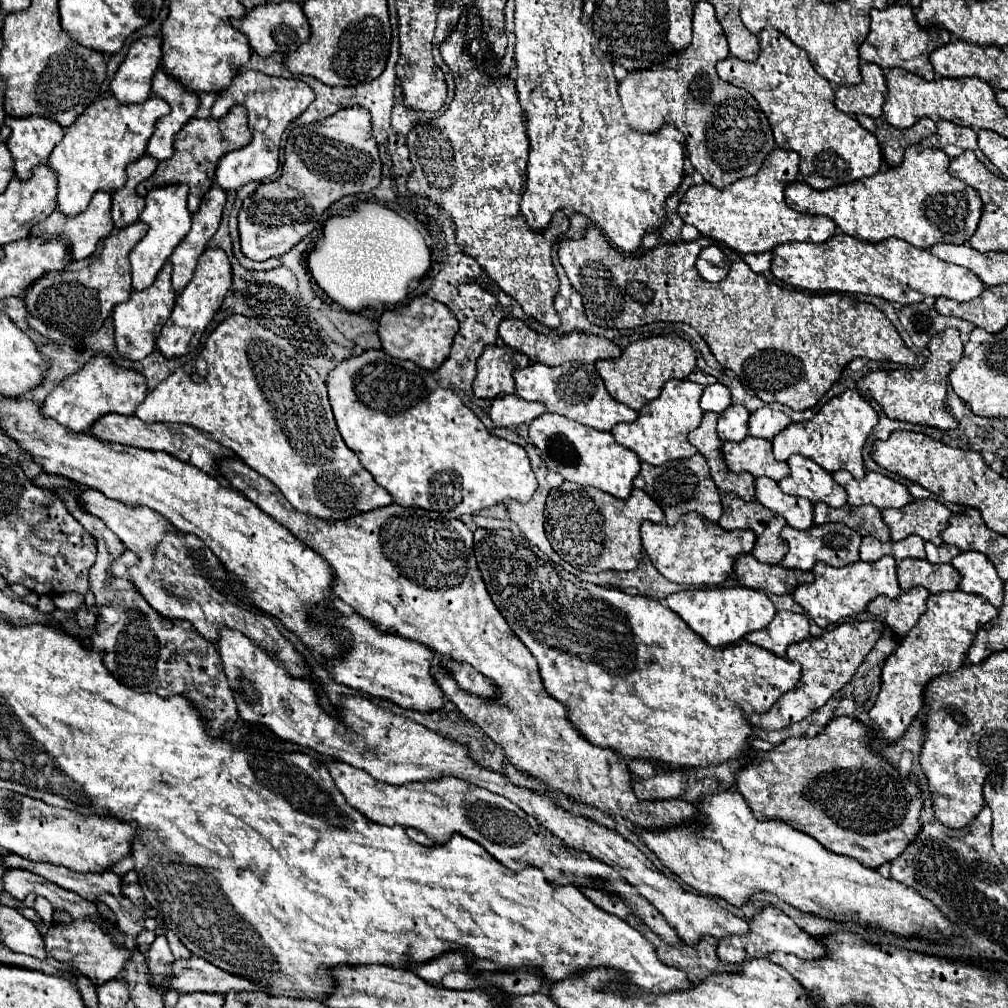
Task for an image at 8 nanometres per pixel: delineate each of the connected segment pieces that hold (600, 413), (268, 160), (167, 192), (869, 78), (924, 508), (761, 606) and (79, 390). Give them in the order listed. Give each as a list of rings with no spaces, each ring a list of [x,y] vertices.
[[[532,363],[514,373],[516,395],[526,401],[540,401],[546,405],[548,413],[560,413],[568,419],[574,419],[582,425],[594,427],[598,431],[610,431],[614,425],[622,421],[636,421],[638,413],[630,407],[614,401],[606,391],[598,371],[594,365],[584,363],[564,363],[558,367],[548,367],[540,363]]]
[[[246,71],[242,75],[236,75],[232,85],[226,91],[222,91],[216,103],[212,105],[212,117],[220,119],[232,109],[232,105],[244,105],[248,109],[252,143],[220,159],[214,175],[214,185],[222,187],[224,191],[238,191],[240,187],[252,181],[264,181],[272,177],[278,171],[278,149],[280,149],[282,133],[286,131],[290,121],[294,121],[308,109],[312,101],[314,101],[314,93],[300,79],[270,77],[258,71]]]
[[[166,185],[166,187],[156,187],[146,195],[146,207],[140,215],[140,221],[146,223],[150,229],[146,237],[130,251],[130,265],[132,265],[132,287],[136,291],[148,289],[154,281],[156,275],[160,273],[162,265],[168,261],[172,251],[178,247],[178,243],[188,235],[192,217],[186,209],[186,195],[188,187],[186,185]]]
[[[864,63],[862,65],[862,83],[852,87],[838,87],[836,89],[836,107],[848,115],[868,115],[880,117],[882,105],[888,95],[886,77],[878,65]]]
[[[918,499],[900,509],[884,509],[882,517],[892,531],[892,539],[900,541],[908,535],[920,535],[924,541],[942,545],[940,533],[948,527],[950,509],[936,499]]]
[[[704,587],[672,593],[666,597],[666,605],[676,611],[692,631],[696,631],[708,645],[724,647],[744,639],[746,633],[764,629],[776,615],[774,603],[764,591],[746,587]]]
[[[96,355],[86,367],[54,387],[42,405],[42,415],[56,419],[60,425],[66,425],[76,433],[90,433],[92,425],[108,413],[134,415],[136,407],[146,399],[146,391],[146,381],[140,373],[118,369],[108,355]]]

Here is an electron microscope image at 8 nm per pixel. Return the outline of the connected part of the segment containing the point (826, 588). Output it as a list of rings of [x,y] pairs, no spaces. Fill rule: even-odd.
[[[882,557],[874,563],[856,561],[846,567],[830,567],[826,563],[816,563],[812,573],[814,573],[814,583],[804,583],[796,587],[792,597],[798,605],[806,609],[806,613],[822,629],[828,627],[830,623],[838,623],[844,617],[864,611],[866,605],[880,595],[898,597],[902,593],[896,575],[896,561],[892,557]]]

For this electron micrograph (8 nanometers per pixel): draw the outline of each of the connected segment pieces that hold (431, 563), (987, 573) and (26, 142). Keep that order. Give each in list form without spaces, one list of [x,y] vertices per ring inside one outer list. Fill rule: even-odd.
[[[240,459],[220,461],[220,471],[234,489],[322,555],[332,567],[332,591],[336,597],[354,607],[358,615],[372,619],[380,631],[420,641],[434,651],[432,677],[438,687],[472,723],[488,731],[504,747],[512,765],[576,801],[594,805],[604,813],[618,813],[640,827],[670,827],[696,817],[696,807],[684,799],[652,803],[636,799],[628,767],[626,763],[622,765],[620,755],[612,749],[592,747],[568,719],[566,705],[560,705],[546,693],[536,659],[508,631],[500,611],[492,607],[476,565],[472,531],[460,519],[446,519],[434,511],[392,503],[348,521],[328,523],[298,513],[272,481],[240,463]],[[444,657],[470,663],[478,673],[492,679],[498,689],[496,697],[484,699],[464,693],[442,665]]]
[[[977,551],[960,552],[960,555],[954,557],[950,563],[962,575],[962,581],[958,585],[960,591],[982,595],[994,607],[1002,605],[1004,583],[996,575],[996,569],[986,555]]]
[[[6,117],[6,125],[12,129],[6,145],[12,153],[14,171],[20,181],[32,175],[32,167],[44,165],[56,147],[62,141],[64,131],[56,121],[46,117]]]

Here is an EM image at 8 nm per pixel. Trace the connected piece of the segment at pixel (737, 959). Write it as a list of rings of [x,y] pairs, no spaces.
[[[772,905],[756,911],[754,917],[748,919],[748,927],[750,927],[748,935],[728,935],[728,939],[718,941],[716,953],[724,963],[742,963],[746,957],[766,957],[766,955],[770,955],[774,951],[792,953],[792,955],[798,955],[802,959],[818,959],[818,957],[826,955],[826,951],[818,943],[818,939],[808,935],[790,917],[786,917],[780,909],[776,909]]]

